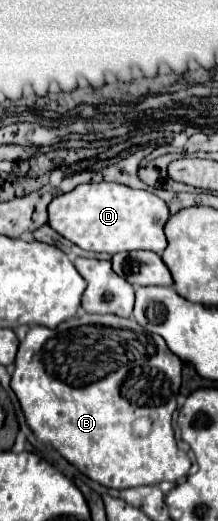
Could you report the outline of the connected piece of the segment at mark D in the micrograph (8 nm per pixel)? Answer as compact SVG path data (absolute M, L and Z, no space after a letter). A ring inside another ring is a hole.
M88 183L78 185L70 193L62 193L48 205L48 225L60 233L64 239L72 241L80 249L94 251L94 253L108 253L116 255L120 251L154 251L162 253L166 247L166 235L164 235L164 223L168 221L170 213L162 199L148 191L132 189L120 183Z

